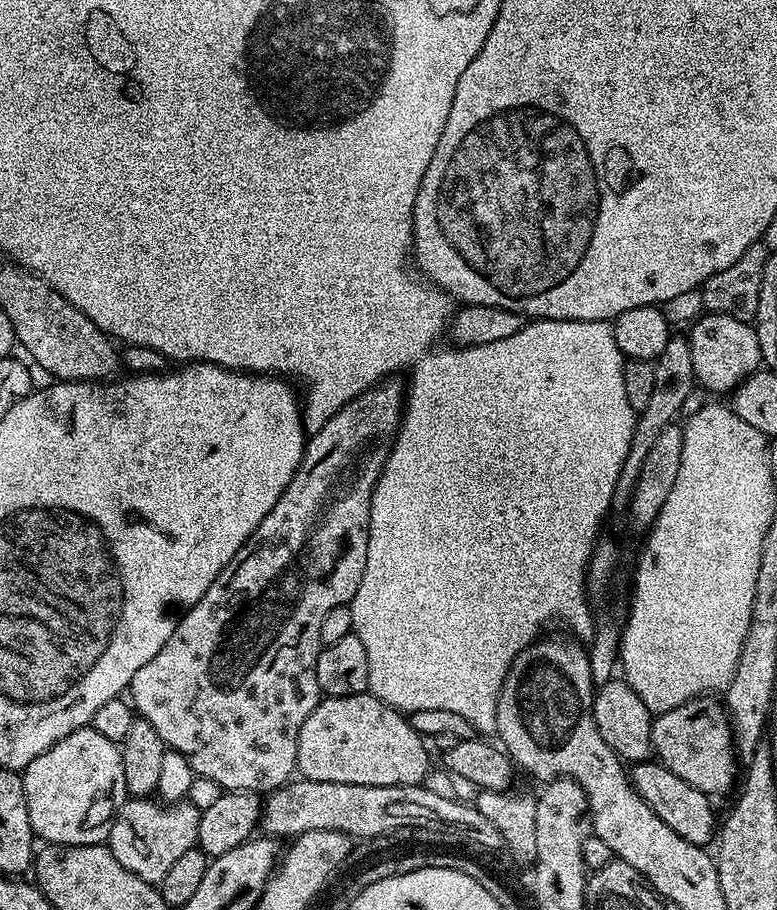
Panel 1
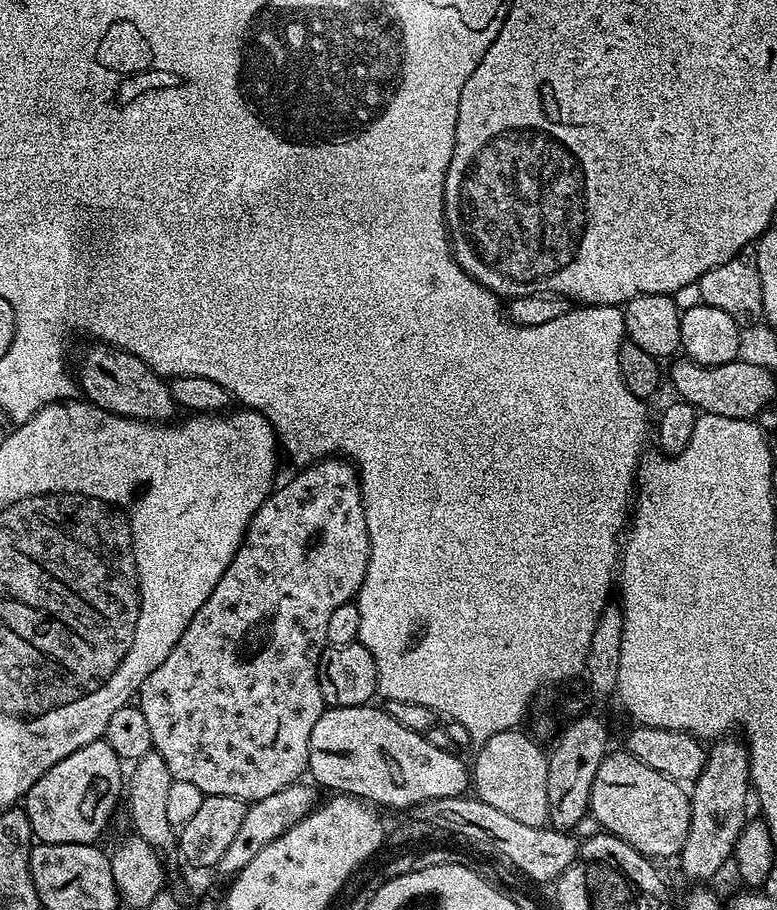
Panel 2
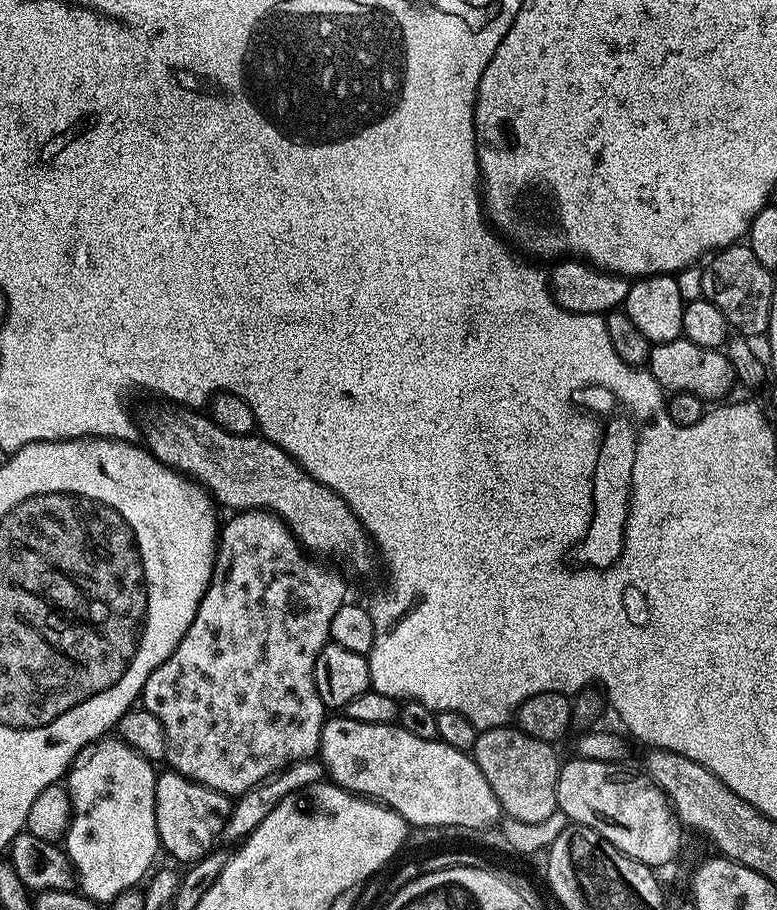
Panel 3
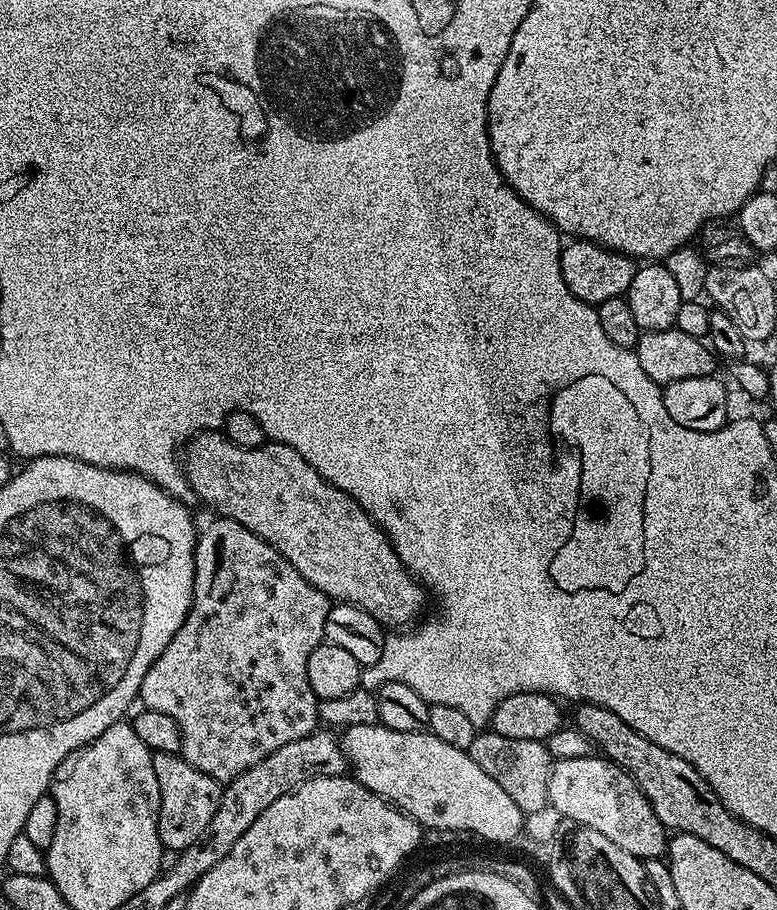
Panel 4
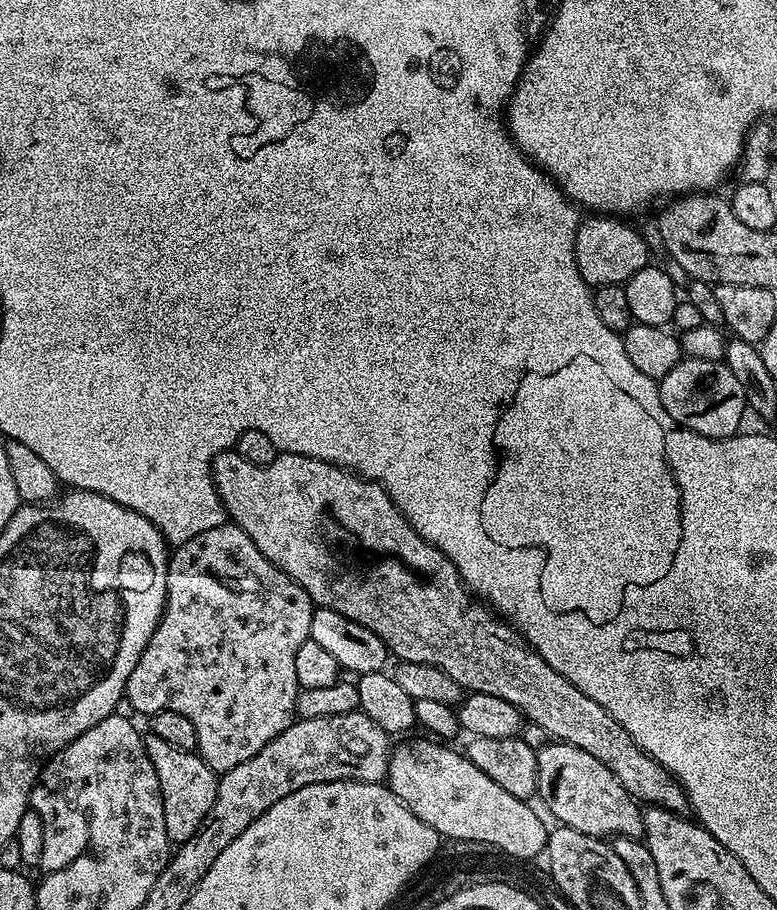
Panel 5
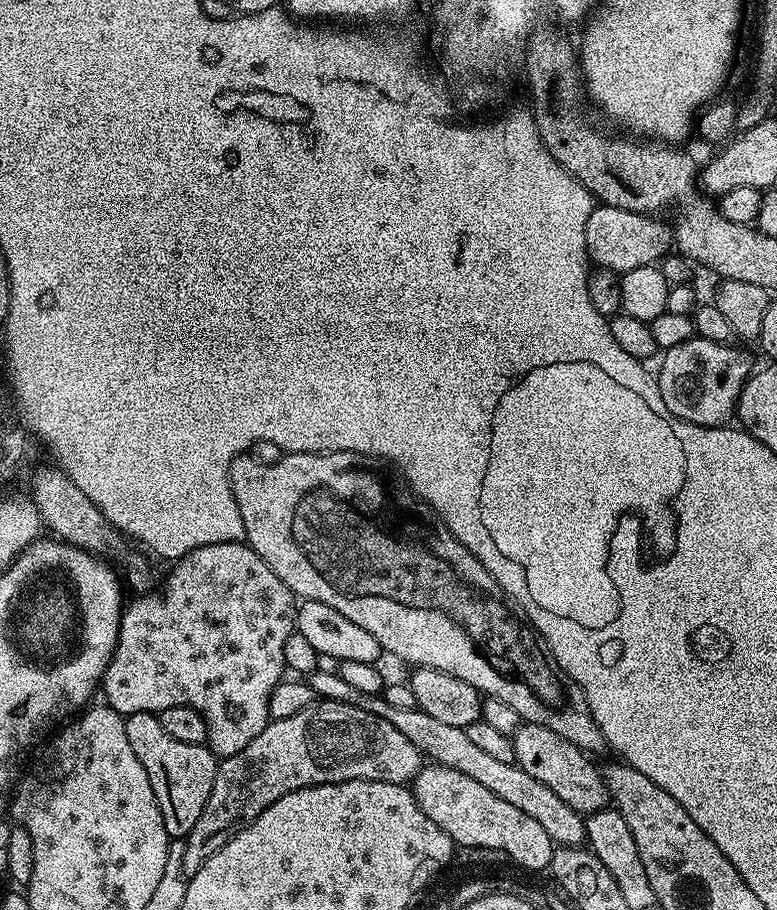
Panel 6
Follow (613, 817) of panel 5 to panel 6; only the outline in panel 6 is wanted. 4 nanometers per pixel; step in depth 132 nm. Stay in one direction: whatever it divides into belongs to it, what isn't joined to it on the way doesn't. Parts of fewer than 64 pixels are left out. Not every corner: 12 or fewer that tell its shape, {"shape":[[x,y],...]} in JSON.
{"shape":[[521,723],[515,764],[581,814],[609,807],[589,753]]}

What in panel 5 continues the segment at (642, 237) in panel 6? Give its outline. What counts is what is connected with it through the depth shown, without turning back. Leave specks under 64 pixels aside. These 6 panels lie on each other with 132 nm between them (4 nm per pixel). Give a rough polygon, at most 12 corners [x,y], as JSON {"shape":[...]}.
{"shape":[[608,214],[581,219],[574,258],[593,289],[649,267],[648,244]]}

